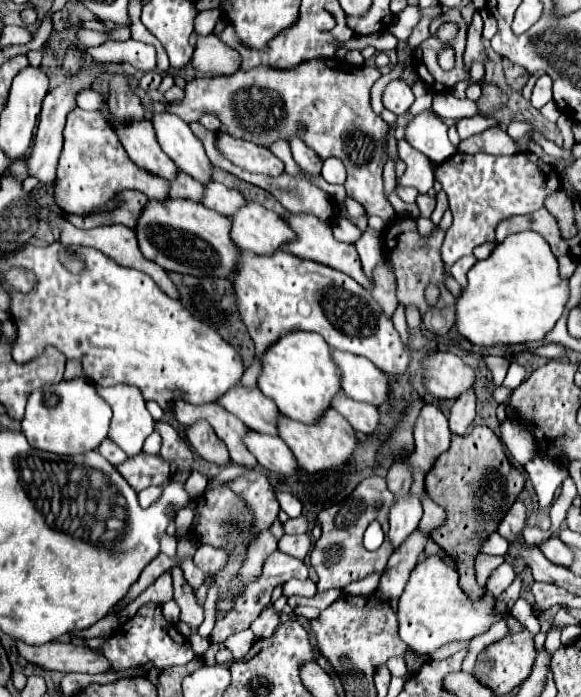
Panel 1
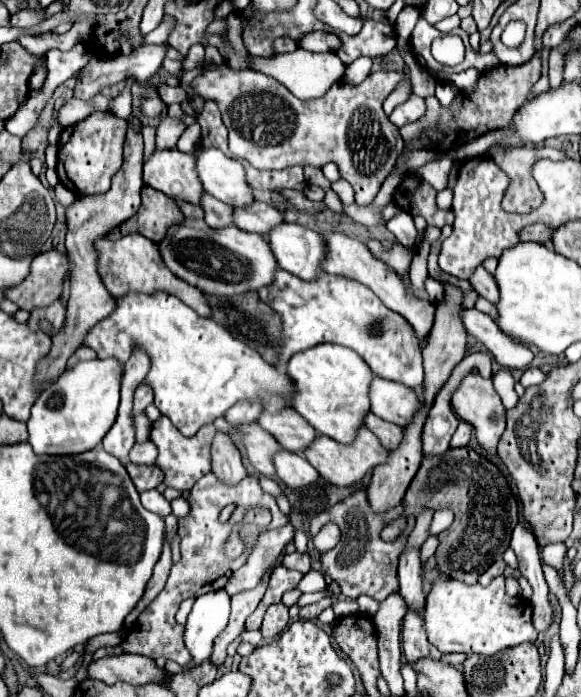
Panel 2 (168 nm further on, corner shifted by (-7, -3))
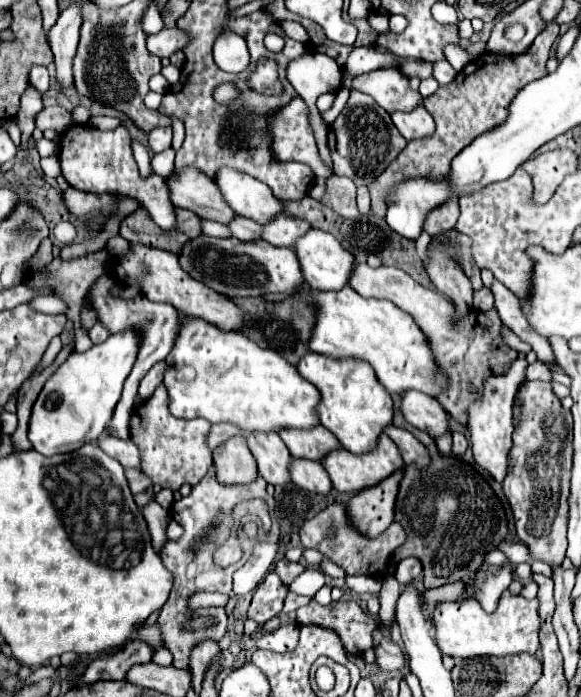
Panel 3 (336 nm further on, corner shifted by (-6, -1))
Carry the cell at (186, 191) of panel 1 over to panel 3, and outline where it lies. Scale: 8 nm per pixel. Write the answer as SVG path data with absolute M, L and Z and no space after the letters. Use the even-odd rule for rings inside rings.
M237 217L235 221L231 221L229 229L231 229L233 237L237 237L239 241L245 241L245 243L261 239L261 225L255 223L255 221L251 221L251 219Z

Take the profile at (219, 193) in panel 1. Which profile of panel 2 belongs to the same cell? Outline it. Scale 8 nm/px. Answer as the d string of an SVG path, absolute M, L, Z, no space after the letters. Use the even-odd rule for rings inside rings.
M254 201L250 203L250 207L234 207L232 215L234 215L236 227L244 231L260 233L260 235L266 235L274 225L284 221L282 215L274 207L262 201Z

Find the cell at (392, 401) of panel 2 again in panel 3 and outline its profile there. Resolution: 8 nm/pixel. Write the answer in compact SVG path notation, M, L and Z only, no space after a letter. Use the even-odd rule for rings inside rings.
M419 391L403 393L401 413L413 427L429 433L433 439L451 431L447 411L439 405L439 401L435 397L427 397Z

